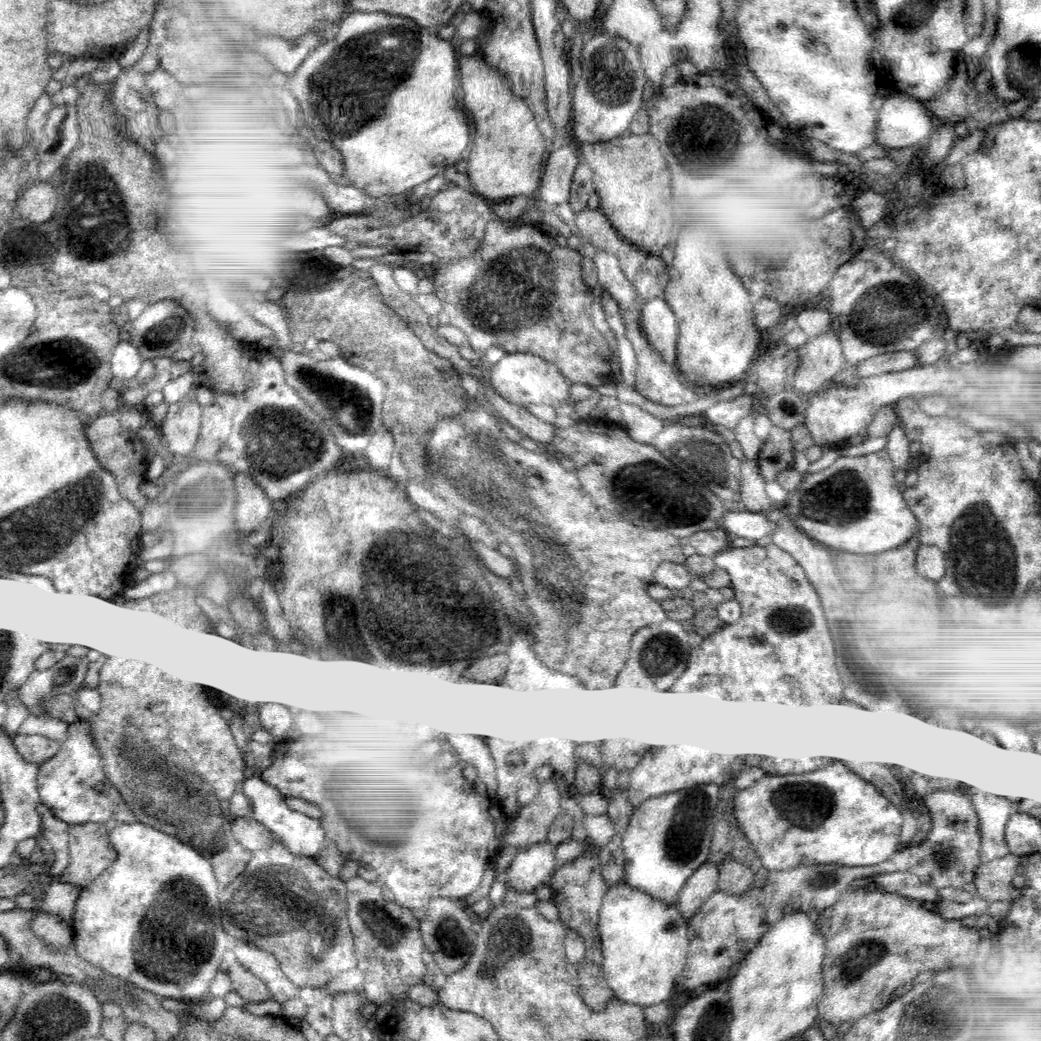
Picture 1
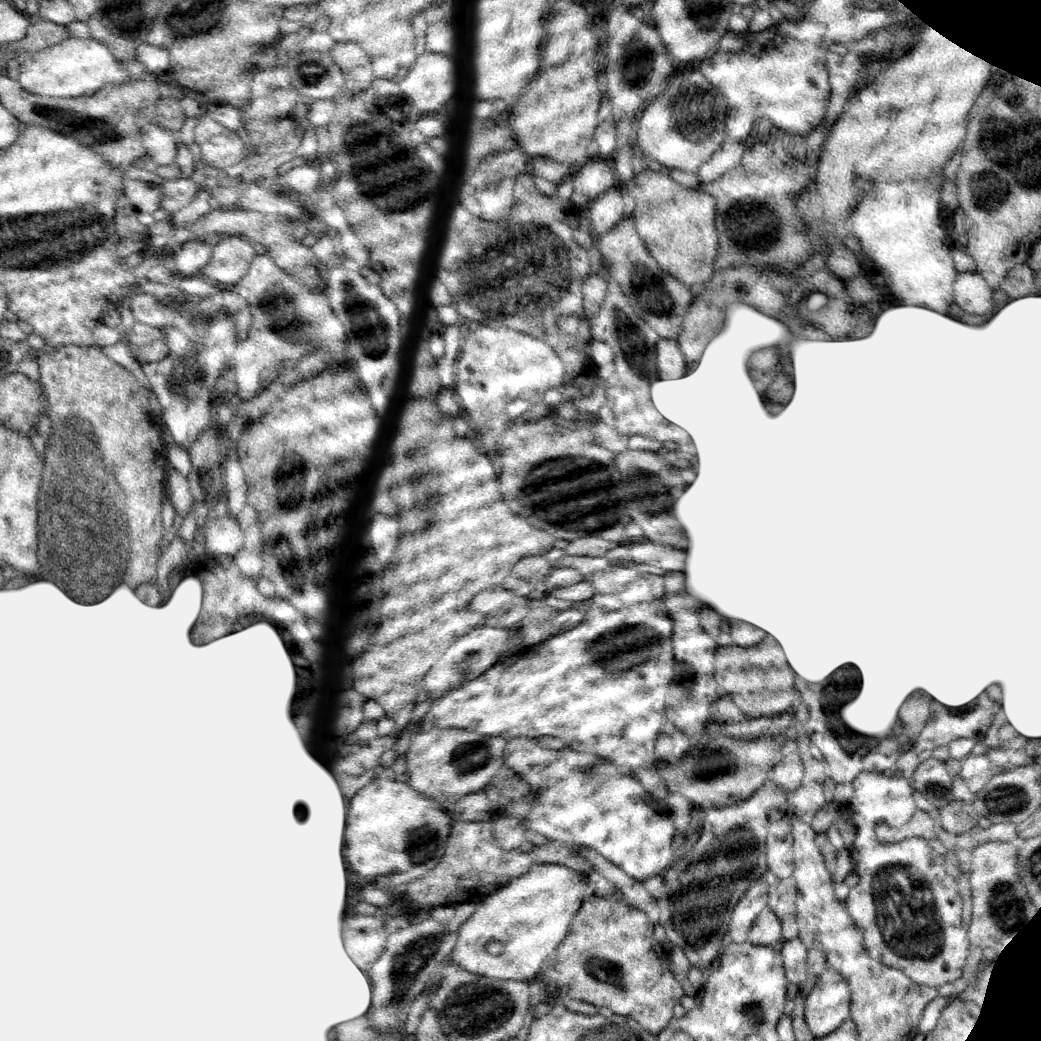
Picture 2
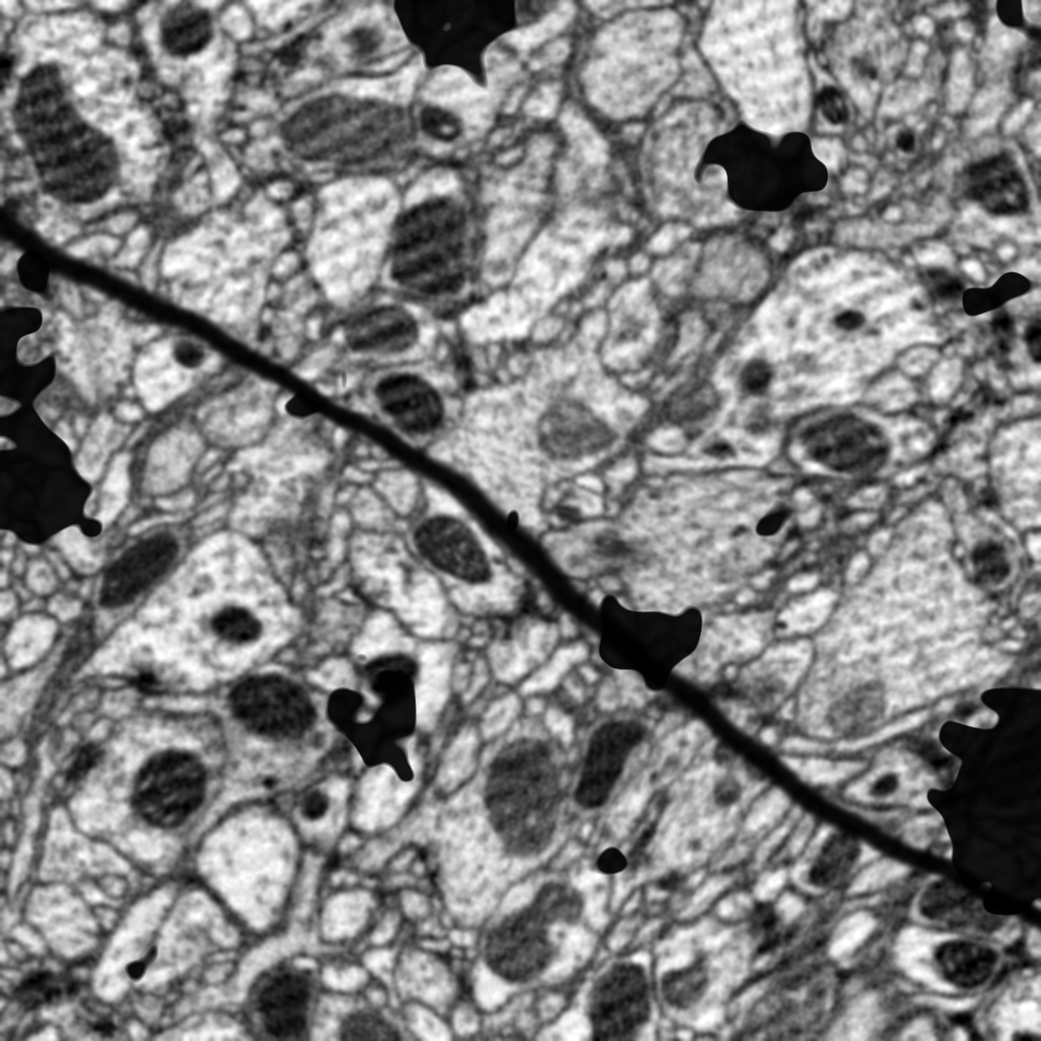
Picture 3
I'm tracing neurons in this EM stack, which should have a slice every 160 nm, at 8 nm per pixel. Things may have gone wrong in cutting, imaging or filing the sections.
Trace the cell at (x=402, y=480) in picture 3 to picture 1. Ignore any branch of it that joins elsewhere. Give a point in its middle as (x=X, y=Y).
(x=679, y=609)

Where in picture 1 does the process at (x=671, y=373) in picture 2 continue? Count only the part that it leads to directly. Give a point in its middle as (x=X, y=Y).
(x=658, y=325)

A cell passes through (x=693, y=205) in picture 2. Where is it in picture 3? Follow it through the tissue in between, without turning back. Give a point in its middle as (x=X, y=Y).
(x=455, y=104)

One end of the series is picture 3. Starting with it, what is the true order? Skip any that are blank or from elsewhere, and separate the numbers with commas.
3, 1, 2

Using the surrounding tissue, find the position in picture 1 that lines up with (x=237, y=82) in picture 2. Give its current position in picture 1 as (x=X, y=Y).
(x=150, y=261)

